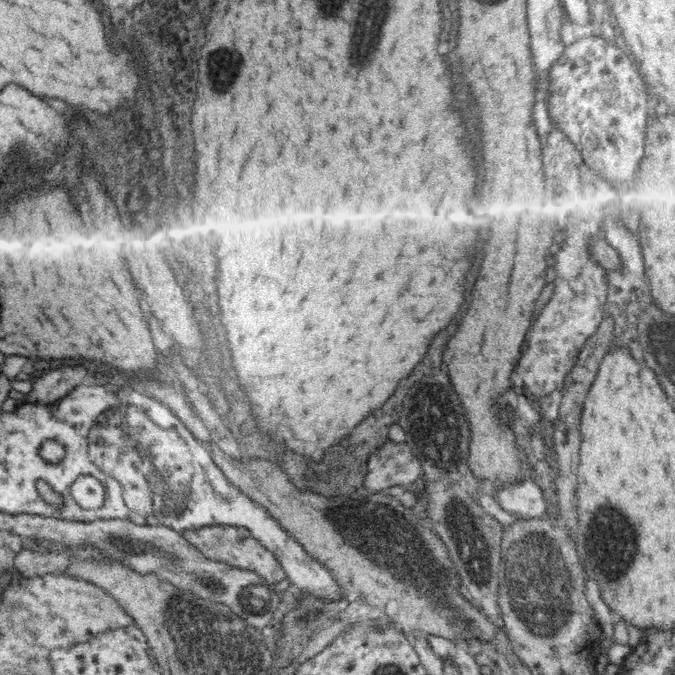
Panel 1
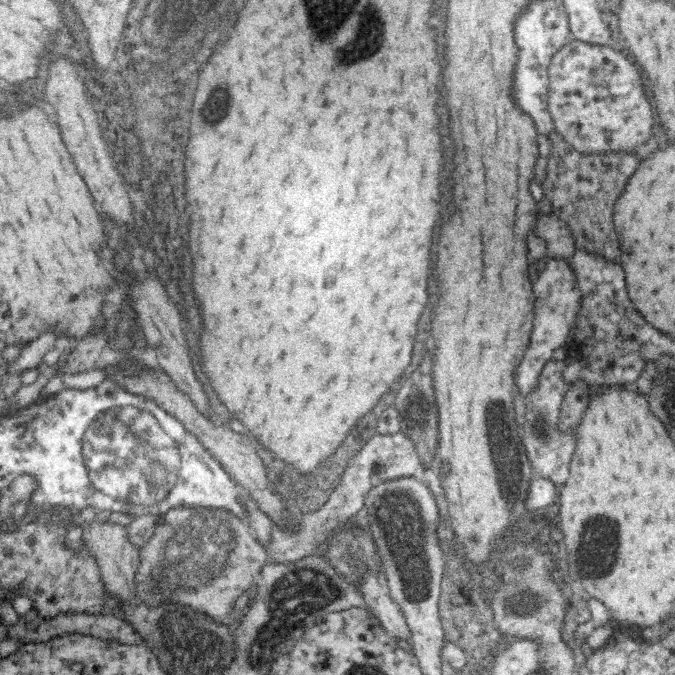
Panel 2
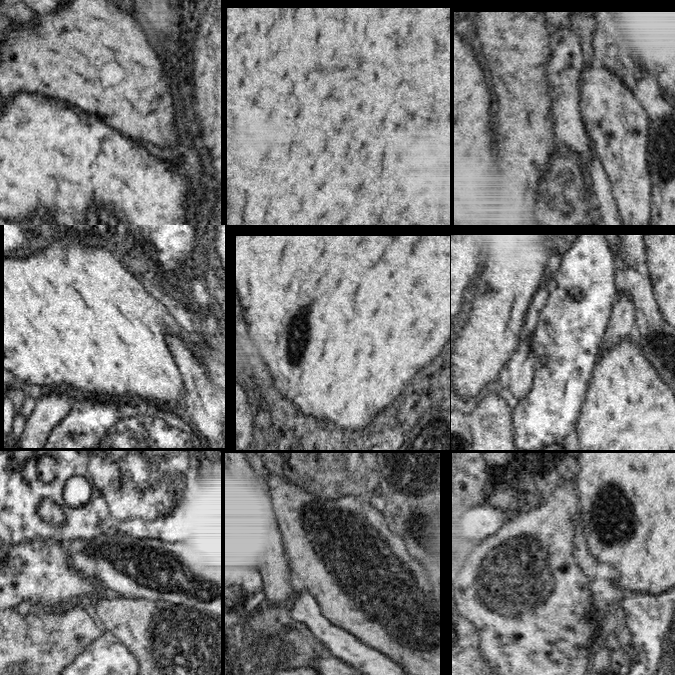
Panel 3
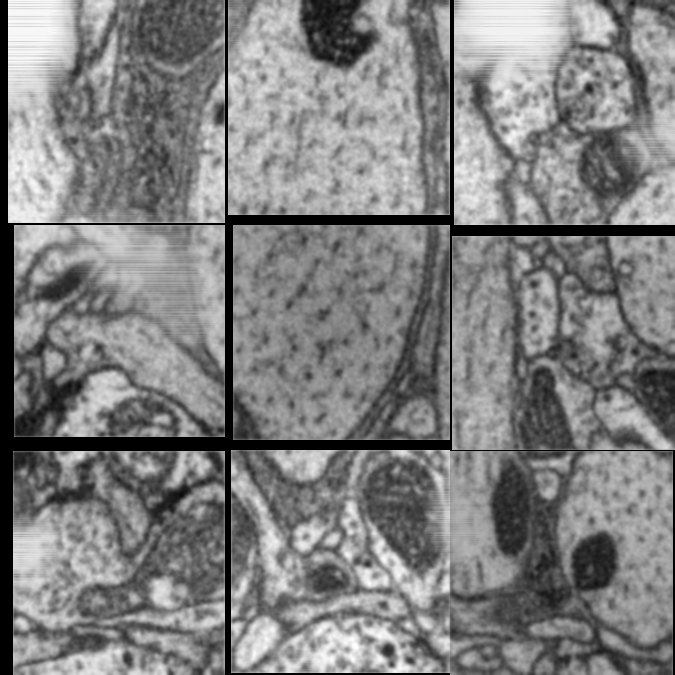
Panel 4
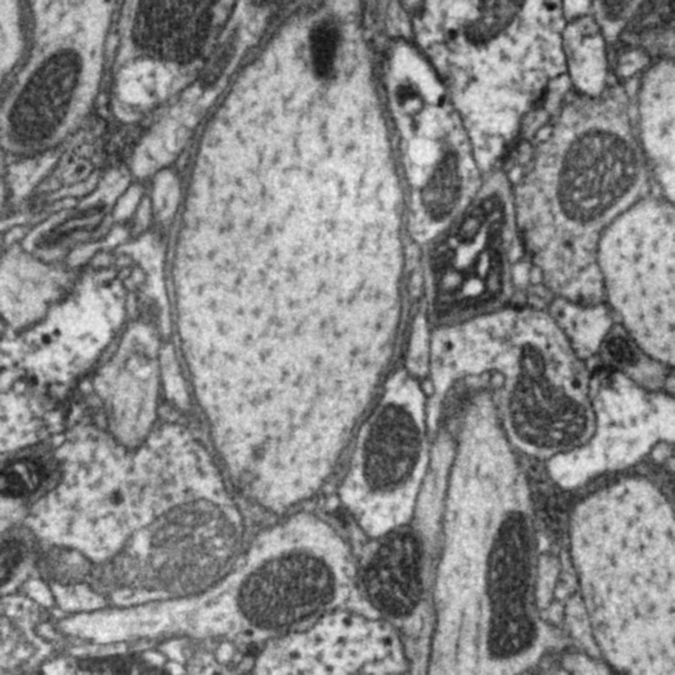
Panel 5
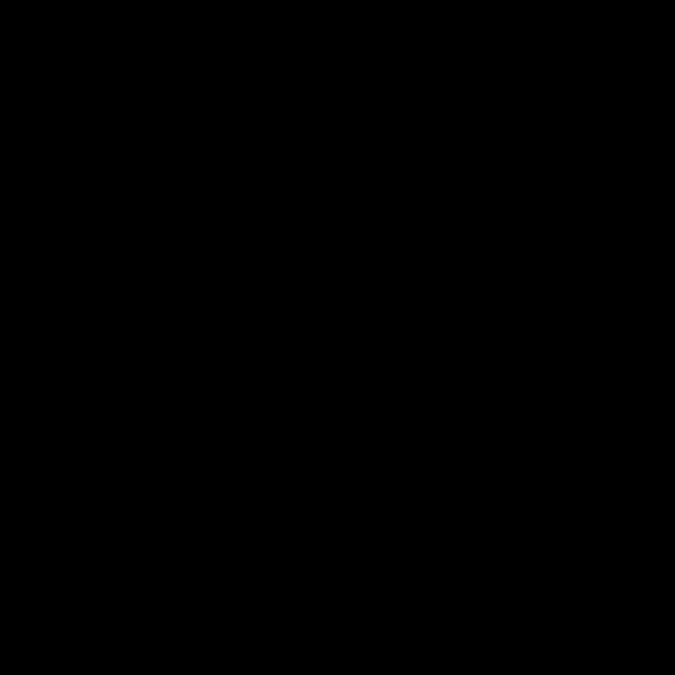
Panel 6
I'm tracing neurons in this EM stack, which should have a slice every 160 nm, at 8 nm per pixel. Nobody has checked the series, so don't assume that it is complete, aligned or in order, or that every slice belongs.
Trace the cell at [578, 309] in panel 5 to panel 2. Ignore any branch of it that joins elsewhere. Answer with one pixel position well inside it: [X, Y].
[611, 343]

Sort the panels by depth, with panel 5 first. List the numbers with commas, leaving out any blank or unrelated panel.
5, 4, 2, 1, 3

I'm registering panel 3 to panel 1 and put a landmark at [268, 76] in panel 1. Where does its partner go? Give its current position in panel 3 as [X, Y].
[264, 84]

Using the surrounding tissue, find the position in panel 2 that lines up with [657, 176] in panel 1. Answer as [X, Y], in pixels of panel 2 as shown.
[659, 176]

